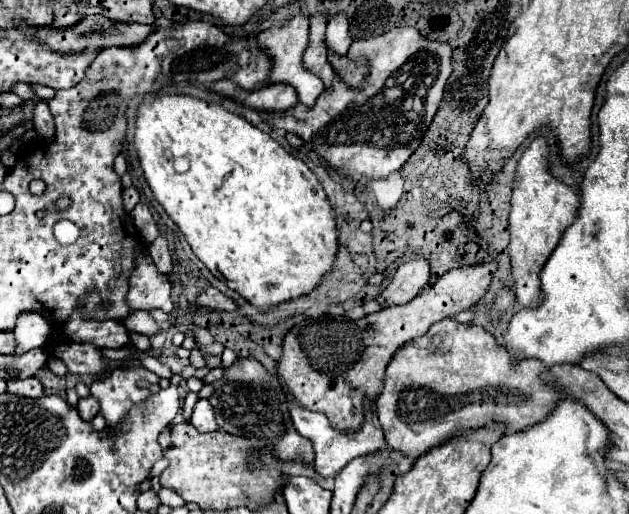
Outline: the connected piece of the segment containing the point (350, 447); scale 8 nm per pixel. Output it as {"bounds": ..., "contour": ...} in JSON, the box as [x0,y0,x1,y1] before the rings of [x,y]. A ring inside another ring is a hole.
{"bounds":[290,406,386,478],"contour":[[[294,406],[294,408],[290,410],[290,416],[292,416],[292,422],[294,422],[294,426],[296,426],[296,432],[312,442],[314,454],[316,454],[316,458],[314,458],[314,468],[316,468],[316,472],[318,472],[320,476],[324,476],[324,478],[336,476],[352,458],[356,458],[356,456],[366,456],[366,454],[370,454],[370,452],[374,452],[374,450],[378,450],[378,448],[382,448],[382,446],[386,444],[384,434],[382,434],[382,428],[376,428],[376,426],[372,424],[374,414],[372,414],[370,408],[366,410],[366,420],[364,420],[364,424],[362,424],[362,428],[360,428],[358,432],[336,432],[336,430],[330,426],[328,418],[324,418],[324,414],[310,412],[308,408],[302,408],[302,406]]]}

